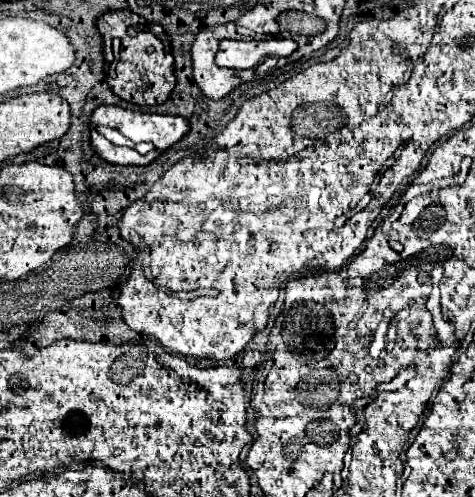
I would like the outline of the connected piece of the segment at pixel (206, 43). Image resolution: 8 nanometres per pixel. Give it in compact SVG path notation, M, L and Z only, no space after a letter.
M224 24L214 26L210 30L202 30L196 34L192 44L192 74L204 96L212 100L224 98L232 88L242 82L264 79L269 72L257 74L256 65L250 70L230 70L220 68L214 62L214 54L218 52L220 41L224 38Z

